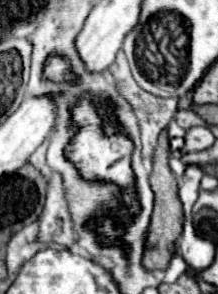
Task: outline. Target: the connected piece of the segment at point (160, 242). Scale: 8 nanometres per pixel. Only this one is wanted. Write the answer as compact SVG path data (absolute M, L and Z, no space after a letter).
M163 131L159 135L159 143L153 153L153 173L149 177L149 183L155 193L155 207L153 207L151 223L147 229L143 265L147 269L167 269L169 259L173 255L173 243L179 239L181 229L183 229L183 209L181 209L181 201L177 195L177 179L173 177L173 173L169 169L169 135L167 135L167 131Z

